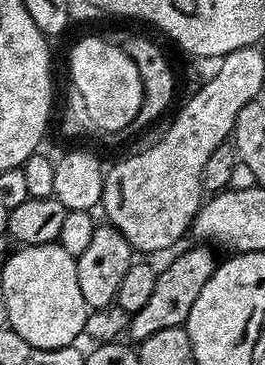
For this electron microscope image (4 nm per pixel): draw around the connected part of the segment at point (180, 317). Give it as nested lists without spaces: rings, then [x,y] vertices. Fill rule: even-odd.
[[[195,243],[192,246],[192,249],[185,250],[180,257],[173,258],[168,263],[167,270],[157,272],[157,284],[153,286],[153,296],[150,297],[149,303],[145,303],[141,311],[131,314],[129,337],[131,333],[132,342],[142,343],[149,339],[149,335],[157,335],[157,331],[186,326],[189,311],[193,311],[193,299],[197,299],[201,287],[205,287],[217,264],[214,248],[203,243]]]

